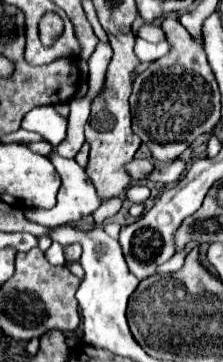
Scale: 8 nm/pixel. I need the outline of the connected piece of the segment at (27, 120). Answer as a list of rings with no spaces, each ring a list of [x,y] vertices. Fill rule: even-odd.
[[[36,107],[22,119],[22,129],[40,133],[48,143],[56,145],[66,137],[66,119],[52,107]]]

